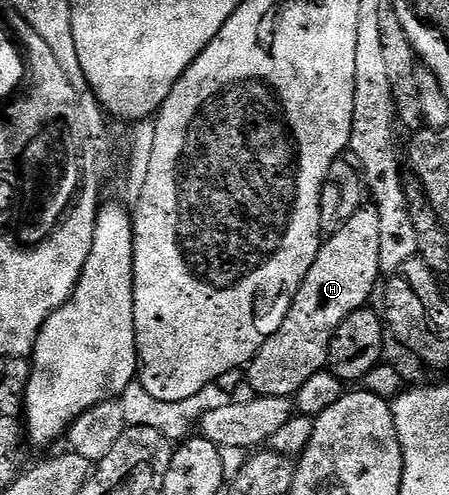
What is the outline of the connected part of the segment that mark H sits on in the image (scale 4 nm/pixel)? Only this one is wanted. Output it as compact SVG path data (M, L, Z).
M364 207L341 227L341 231L330 234L320 244L317 259L313 259L313 267L309 267L309 275L301 283L293 303L289 307L289 315L277 327L277 331L265 344L255 352L250 365L246 366L247 385L256 397L290 397L294 398L306 381L317 371L321 371L327 364L329 347L337 327L353 311L364 308L367 301L375 293L375 284L381 281L379 272L379 256L381 255L381 219L377 219L377 211L373 207Z

